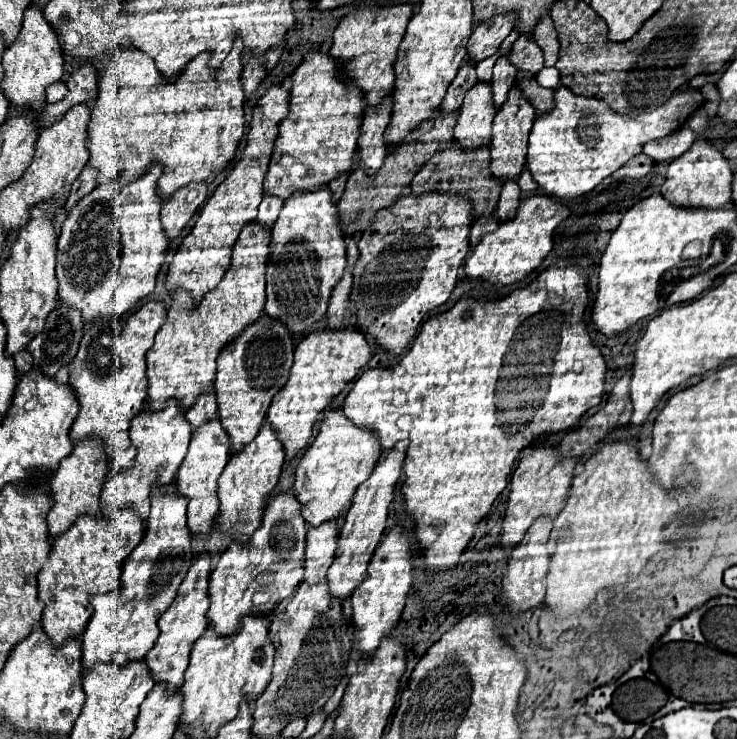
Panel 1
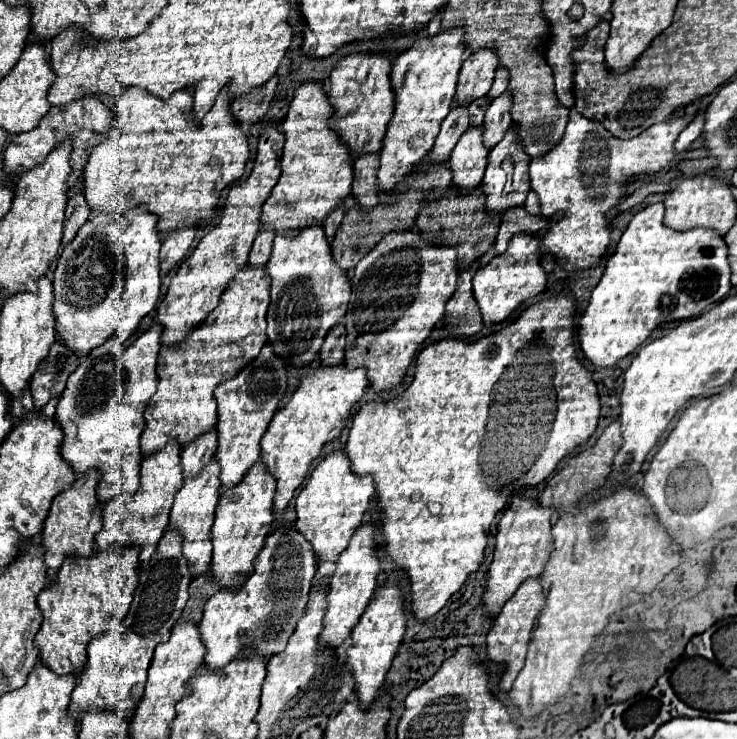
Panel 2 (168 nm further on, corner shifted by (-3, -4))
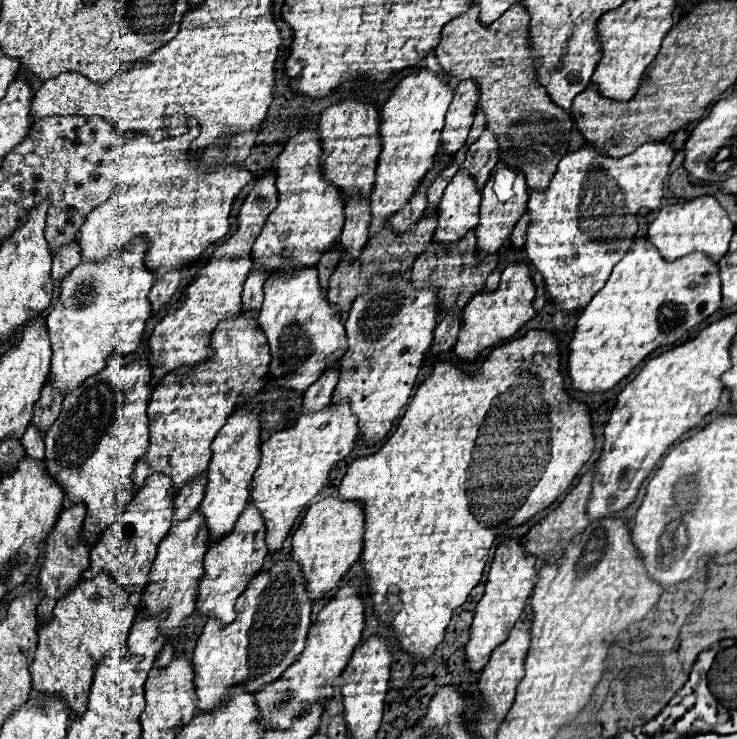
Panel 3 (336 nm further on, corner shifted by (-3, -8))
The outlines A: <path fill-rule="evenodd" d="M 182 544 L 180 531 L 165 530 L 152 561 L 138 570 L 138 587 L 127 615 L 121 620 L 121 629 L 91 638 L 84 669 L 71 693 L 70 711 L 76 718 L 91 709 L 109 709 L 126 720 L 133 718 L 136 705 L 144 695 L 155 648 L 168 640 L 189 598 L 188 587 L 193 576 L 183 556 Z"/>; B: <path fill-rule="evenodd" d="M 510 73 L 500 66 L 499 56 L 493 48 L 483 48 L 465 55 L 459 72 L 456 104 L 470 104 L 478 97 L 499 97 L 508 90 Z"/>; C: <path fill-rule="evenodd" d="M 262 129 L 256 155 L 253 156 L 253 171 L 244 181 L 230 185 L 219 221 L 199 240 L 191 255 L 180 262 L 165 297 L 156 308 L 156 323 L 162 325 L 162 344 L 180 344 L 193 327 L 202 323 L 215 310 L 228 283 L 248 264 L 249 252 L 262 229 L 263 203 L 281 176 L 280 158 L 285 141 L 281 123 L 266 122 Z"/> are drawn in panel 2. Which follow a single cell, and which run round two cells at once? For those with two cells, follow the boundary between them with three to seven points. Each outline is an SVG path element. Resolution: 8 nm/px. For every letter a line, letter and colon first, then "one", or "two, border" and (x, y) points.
A: one
B: two, border (499, 66), (494, 70), (492, 84), (486, 95)
C: one

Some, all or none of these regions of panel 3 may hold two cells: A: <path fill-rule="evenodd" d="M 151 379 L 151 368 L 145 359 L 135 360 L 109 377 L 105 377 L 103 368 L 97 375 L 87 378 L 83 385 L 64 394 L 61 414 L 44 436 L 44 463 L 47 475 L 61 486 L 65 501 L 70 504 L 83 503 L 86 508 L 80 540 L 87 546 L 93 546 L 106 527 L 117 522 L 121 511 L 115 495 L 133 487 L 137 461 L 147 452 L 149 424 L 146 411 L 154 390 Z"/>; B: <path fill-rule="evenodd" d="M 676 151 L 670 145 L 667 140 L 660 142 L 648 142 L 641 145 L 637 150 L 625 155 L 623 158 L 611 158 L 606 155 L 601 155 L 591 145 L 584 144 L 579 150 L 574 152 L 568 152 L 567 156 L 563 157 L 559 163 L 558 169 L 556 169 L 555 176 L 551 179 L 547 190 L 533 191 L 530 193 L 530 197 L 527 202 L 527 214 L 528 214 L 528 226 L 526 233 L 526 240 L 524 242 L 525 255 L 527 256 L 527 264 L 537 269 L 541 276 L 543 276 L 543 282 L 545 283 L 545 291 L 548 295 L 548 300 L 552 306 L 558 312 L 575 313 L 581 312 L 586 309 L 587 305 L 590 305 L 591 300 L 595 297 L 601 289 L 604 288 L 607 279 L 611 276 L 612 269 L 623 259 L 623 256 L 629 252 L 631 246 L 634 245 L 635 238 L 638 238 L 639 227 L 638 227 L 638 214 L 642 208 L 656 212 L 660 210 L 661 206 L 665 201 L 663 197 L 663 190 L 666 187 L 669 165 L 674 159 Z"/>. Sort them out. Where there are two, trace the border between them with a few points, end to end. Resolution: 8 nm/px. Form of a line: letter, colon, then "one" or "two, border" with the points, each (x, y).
A: one
B: one

